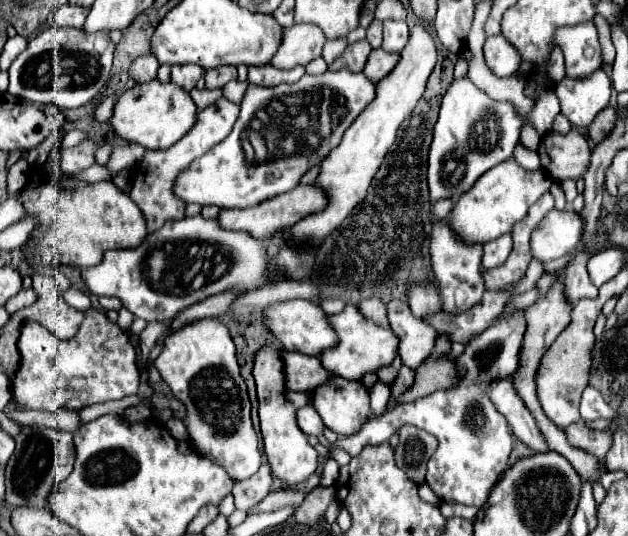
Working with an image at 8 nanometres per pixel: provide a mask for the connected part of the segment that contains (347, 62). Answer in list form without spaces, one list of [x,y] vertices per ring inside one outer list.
[[[359,40],[355,44],[349,44],[345,48],[345,52],[333,64],[329,64],[329,70],[349,68],[351,72],[361,72],[365,68],[369,52],[371,52],[371,46],[367,44],[367,40]]]

